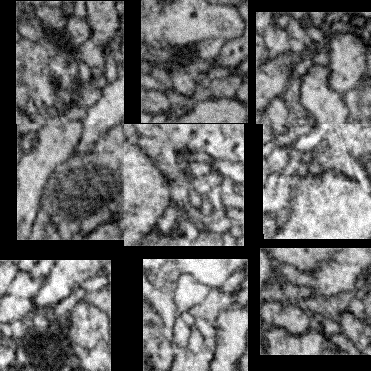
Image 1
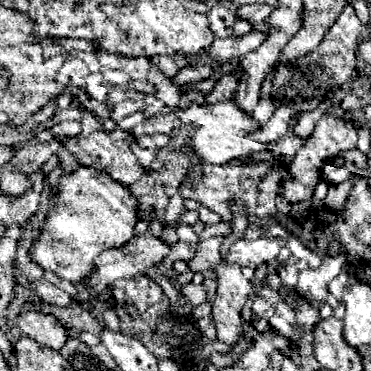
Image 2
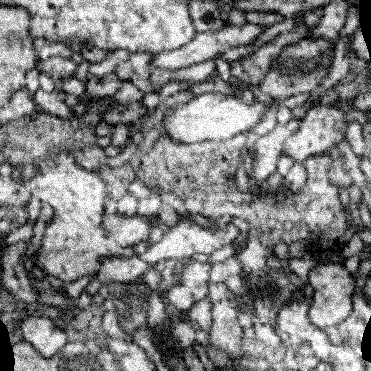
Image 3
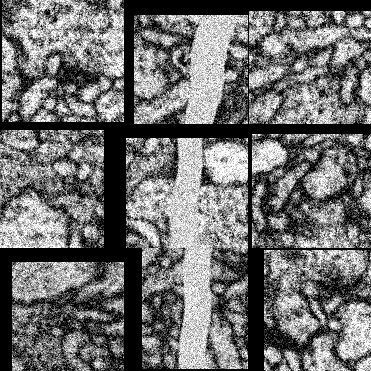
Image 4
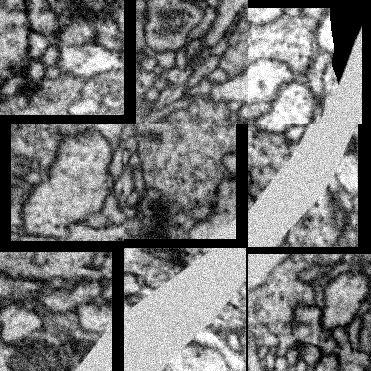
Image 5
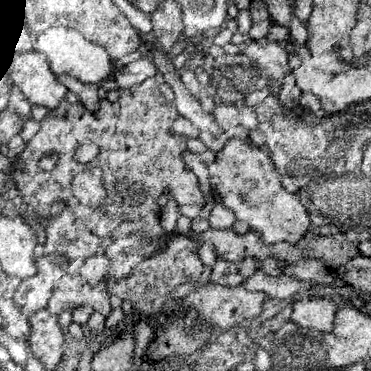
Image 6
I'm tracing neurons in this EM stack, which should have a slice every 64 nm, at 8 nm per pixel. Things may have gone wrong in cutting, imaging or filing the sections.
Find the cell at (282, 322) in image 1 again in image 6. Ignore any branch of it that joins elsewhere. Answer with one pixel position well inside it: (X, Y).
(317, 313)

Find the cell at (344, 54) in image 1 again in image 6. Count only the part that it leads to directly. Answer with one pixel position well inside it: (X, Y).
(12, 243)

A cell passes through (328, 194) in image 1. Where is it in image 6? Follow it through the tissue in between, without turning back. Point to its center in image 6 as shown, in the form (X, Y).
(241, 176)

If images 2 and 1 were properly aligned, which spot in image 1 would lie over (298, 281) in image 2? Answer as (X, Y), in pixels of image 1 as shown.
(287, 27)

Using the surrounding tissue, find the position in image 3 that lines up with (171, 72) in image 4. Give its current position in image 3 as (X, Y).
(185, 26)

